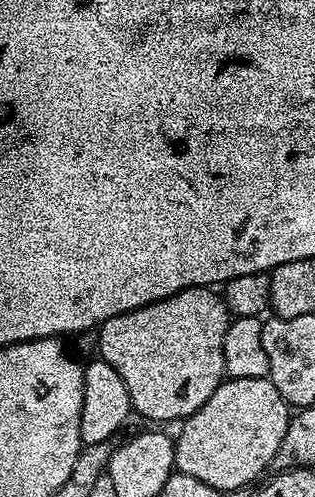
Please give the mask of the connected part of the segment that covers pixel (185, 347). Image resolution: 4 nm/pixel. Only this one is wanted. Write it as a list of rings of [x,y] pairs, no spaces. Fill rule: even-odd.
[[[194,285],[191,289],[181,289],[176,295],[160,299],[151,305],[140,307],[136,311],[128,311],[124,315],[116,315],[112,319],[108,319],[97,330],[98,349],[101,360],[107,361],[112,367],[116,367],[116,375],[120,375],[120,379],[124,379],[124,387],[128,387],[128,395],[130,396],[130,407],[135,414],[138,413],[142,417],[147,417],[150,421],[175,421],[181,422],[187,417],[191,417],[197,409],[204,407],[204,403],[208,403],[208,399],[212,399],[212,391],[216,391],[216,387],[220,387],[226,377],[226,368],[224,367],[224,337],[230,326],[232,314],[226,308],[225,300],[221,296],[218,297],[213,288]]]

